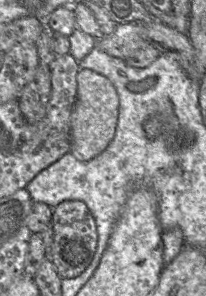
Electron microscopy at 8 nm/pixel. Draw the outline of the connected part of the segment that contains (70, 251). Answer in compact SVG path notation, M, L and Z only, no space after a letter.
M66 200L52 210L53 243L50 261L61 279L74 278L91 262L97 246L97 231L94 218L84 202Z

